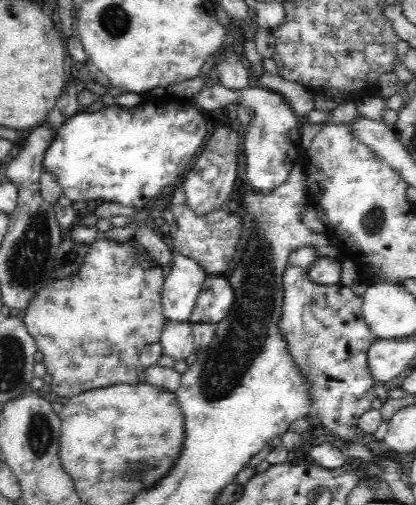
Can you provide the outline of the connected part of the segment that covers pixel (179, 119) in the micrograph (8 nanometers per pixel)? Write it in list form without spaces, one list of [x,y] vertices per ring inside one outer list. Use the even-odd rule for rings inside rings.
[[[148,99],[133,108],[123,108],[121,106],[114,105],[104,106],[98,112],[77,112],[71,117],[68,117],[68,119],[61,126],[60,130],[58,130],[54,142],[49,145],[49,148],[45,152],[45,157],[43,158],[43,168],[56,177],[56,180],[62,189],[63,202],[68,203],[80,202],[80,200],[103,200],[104,203],[112,202],[121,204],[122,206],[141,209],[146,207],[150,200],[160,196],[162,190],[166,188],[166,186],[175,184],[182,174],[186,174],[186,168],[190,166],[190,160],[194,158],[196,151],[200,148],[200,146],[202,146],[202,144],[204,144],[204,139],[208,134],[205,115],[205,113],[198,111],[194,106],[191,106],[188,101],[181,99],[176,99],[175,102],[156,102]]]

